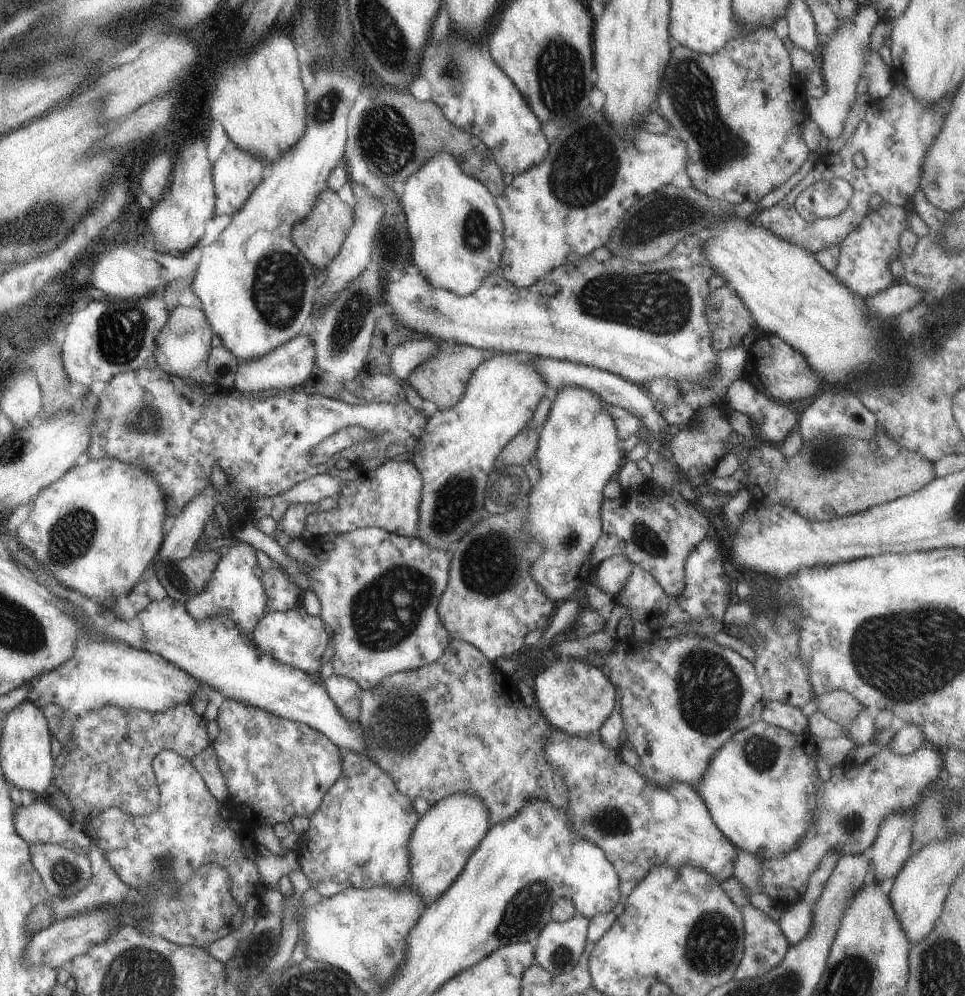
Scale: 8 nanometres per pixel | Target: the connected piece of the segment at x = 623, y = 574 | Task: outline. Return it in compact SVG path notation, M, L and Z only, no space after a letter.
M613 555L602 560L594 570L595 586L599 590L615 596L624 585L628 574L637 568L627 557Z

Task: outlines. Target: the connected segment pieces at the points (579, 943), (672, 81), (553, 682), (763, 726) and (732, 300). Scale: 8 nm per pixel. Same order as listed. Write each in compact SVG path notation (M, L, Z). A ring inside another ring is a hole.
M575 913L566 921L549 921L534 942L533 964L551 976L568 973L579 960L586 943L588 920Z
M771 26L747 30L747 32L729 39L719 50L711 54L698 53L681 45L672 45L672 51L663 73L662 83L656 96L657 112L669 122L674 135L681 139L686 146L686 174L689 177L690 185L705 194L705 196L724 200L732 205L743 200L756 203L762 196L773 191L774 188L783 184L792 174L795 174L809 153L800 136L802 126L808 120L804 107L805 99L807 98L804 91L806 85L805 80L792 71L787 50L781 40L775 35Z
M561 658L543 668L533 680L534 706L546 723L571 736L597 731L615 706L615 689L599 667L577 659Z
M757 719L754 723L751 723L748 727L736 732L724 745L719 748L718 751L711 757L707 770L703 773L702 779L699 781L695 790L701 797L711 820L715 823L715 826L719 829L719 832L723 834L725 838L737 849L744 851L748 855L753 855L757 859L774 859L783 852L788 853L793 850L798 844L798 840L802 838L810 826L811 817L814 815L814 808L816 804L815 798L815 779L817 778L817 768L815 768L815 758L813 758L813 744L807 740L805 734L796 734L787 732L785 729L779 728L775 725L767 724L761 719Z
M725 285L709 291L704 315L708 320L711 346L715 352L736 347L756 324L741 299Z

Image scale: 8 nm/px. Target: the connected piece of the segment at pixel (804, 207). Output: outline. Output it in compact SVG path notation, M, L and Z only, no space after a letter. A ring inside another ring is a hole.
M821 179L811 183L807 188L804 188L798 197L794 200L794 209L805 222L810 222L816 218L833 217L843 211L848 205L848 200L852 195L853 188L848 185L843 179Z

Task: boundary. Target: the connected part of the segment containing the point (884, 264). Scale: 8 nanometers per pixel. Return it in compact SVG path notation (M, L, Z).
M879 201L878 207L875 210L869 209L863 220L838 244L838 261L830 273L863 300L885 290L895 282L889 271L889 260L896 258L899 237L903 231L909 229L907 222L913 213L913 209L908 210Z

